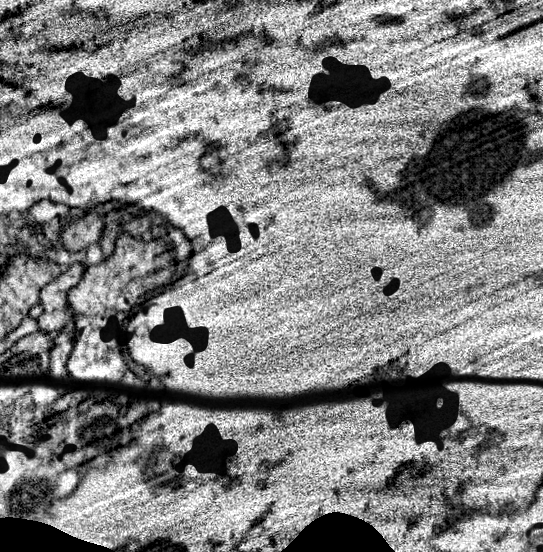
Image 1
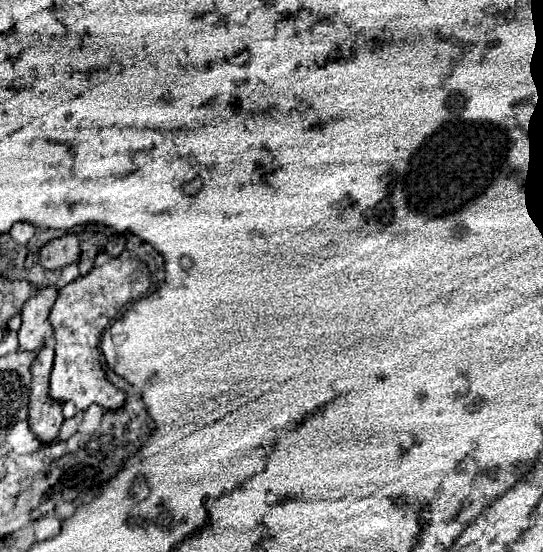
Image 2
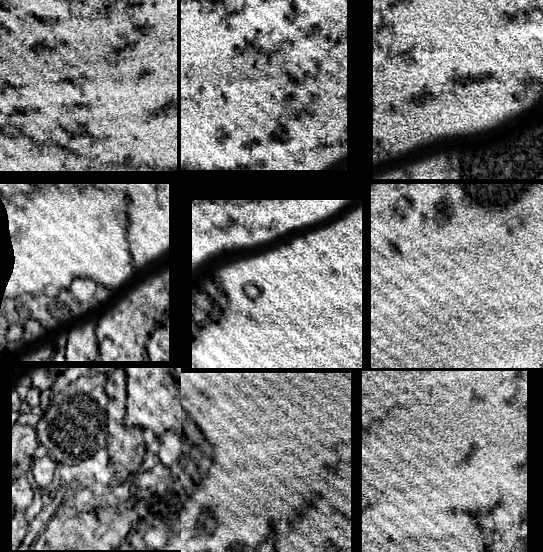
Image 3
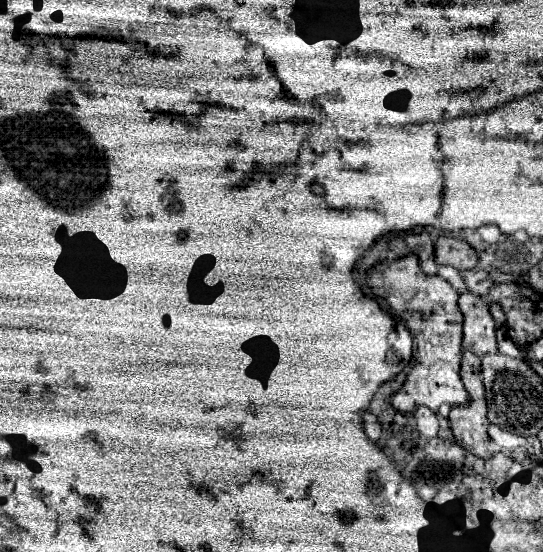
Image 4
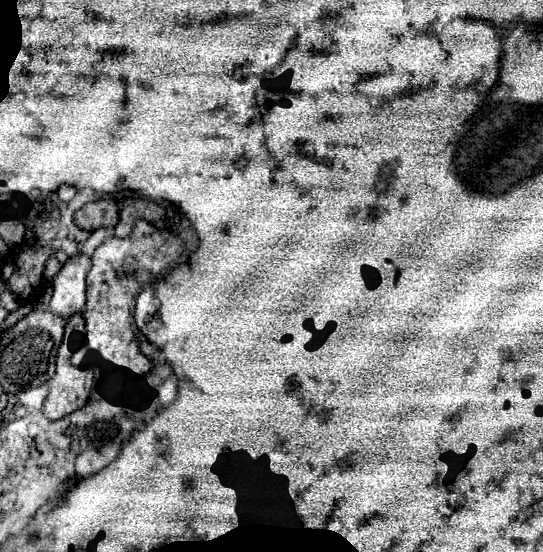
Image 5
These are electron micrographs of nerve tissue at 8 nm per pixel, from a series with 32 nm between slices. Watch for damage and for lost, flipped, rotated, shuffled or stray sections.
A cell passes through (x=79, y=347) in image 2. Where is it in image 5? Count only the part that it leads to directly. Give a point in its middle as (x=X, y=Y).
(x=122, y=267)

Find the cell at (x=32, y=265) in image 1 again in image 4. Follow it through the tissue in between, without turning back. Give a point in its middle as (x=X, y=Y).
(x=527, y=317)

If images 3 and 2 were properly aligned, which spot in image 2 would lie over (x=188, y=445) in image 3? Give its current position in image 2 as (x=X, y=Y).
(x=128, y=415)

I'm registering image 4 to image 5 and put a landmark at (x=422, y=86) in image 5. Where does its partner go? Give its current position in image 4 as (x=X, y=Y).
(x=142, y=103)

